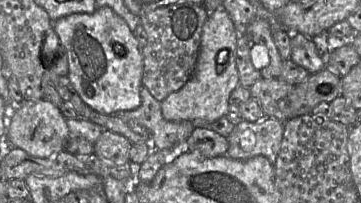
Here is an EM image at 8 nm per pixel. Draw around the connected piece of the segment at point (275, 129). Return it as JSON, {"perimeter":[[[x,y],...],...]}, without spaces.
{"perimeter":[[[272,117],[256,122],[243,120],[227,137],[229,148],[225,155],[236,160],[262,155],[275,165],[284,135],[284,123]]]}

